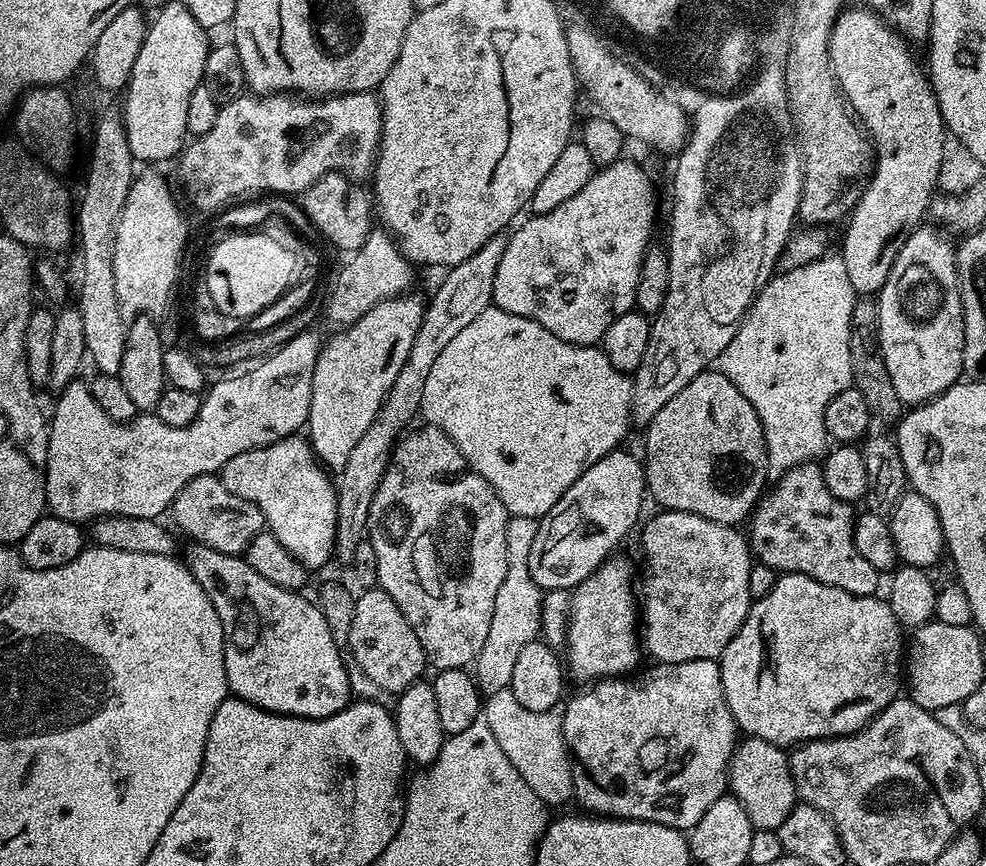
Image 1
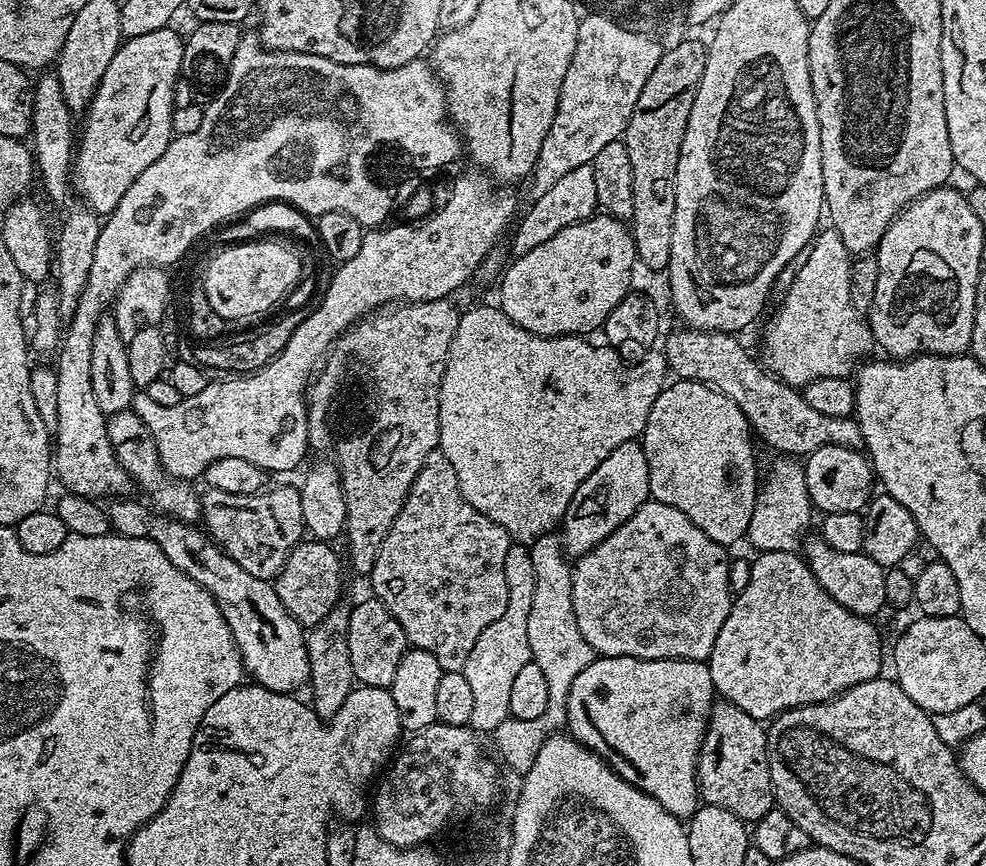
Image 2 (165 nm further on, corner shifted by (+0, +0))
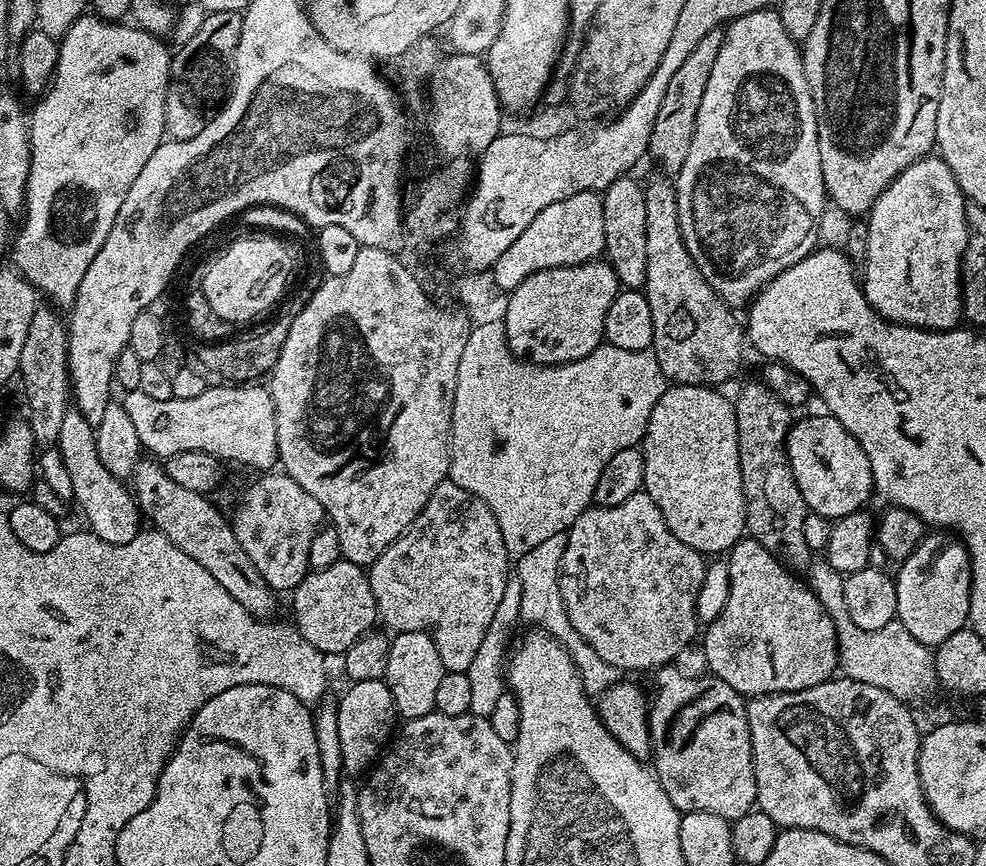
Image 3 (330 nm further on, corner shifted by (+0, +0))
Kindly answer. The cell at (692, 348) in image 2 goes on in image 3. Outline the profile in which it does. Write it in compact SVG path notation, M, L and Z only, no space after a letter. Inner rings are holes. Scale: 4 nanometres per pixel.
M668 174L652 176L643 181L646 194L646 278L643 294L650 302L650 310L654 318L654 338L651 352L658 358L658 366L662 366L665 381L677 384L703 384L705 386L724 386L728 379L740 368L740 359L746 349L746 332L742 320L735 316L733 309L702 278L698 266L694 266L694 258L690 258L690 250L686 250L686 242L682 238L682 230L678 222L678 202L673 177Z

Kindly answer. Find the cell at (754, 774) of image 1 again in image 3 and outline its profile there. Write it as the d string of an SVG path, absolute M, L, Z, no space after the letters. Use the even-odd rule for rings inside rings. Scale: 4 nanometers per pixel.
M676 666L655 669L656 693L651 693L648 705L650 764L662 790L666 790L679 812L718 814L731 822L757 807L748 706L745 697L726 686L726 682L711 674L703 675L687 676Z

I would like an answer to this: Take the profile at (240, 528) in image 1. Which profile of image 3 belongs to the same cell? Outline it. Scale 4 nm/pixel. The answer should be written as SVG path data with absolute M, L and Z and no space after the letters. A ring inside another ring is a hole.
M268 470L257 476L245 490L230 523L238 542L242 542L242 550L258 566L258 574L266 578L273 592L288 594L310 571L310 542L325 523L324 508L314 494L306 494L283 470Z

